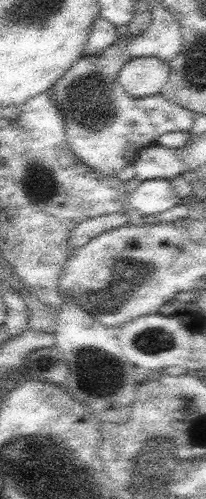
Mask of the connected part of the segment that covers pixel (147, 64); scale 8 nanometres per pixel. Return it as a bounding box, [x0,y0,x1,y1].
[118,56,170,100]

